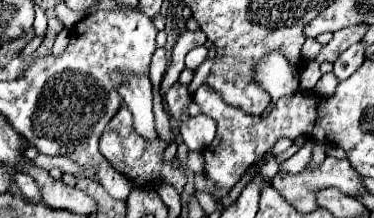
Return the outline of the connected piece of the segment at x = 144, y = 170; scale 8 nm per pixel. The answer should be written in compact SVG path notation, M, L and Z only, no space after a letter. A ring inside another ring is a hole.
M122 106L118 110L118 114L110 120L106 132L100 138L100 152L102 156L122 174L126 174L130 180L134 180L138 186L154 186L160 180L170 182L178 192L182 192L184 184L186 184L186 176L184 176L184 168L178 160L174 162L164 162L162 154L164 148L168 146L168 142L164 140L154 140L154 142L146 142L142 136L136 134L134 126L132 126L132 114L126 106Z

